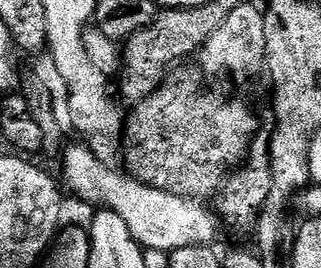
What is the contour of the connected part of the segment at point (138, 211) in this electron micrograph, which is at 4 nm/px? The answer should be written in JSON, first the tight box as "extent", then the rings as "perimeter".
{"extent":[63,145,218,251],"perimeter":[[[85,145],[66,146],[63,151],[65,159],[65,179],[69,187],[81,199],[89,203],[101,203],[106,208],[119,213],[127,221],[131,233],[137,238],[142,248],[151,251],[178,251],[184,247],[200,247],[212,244],[217,235],[218,216],[205,208],[206,204],[187,195],[176,195],[170,191],[160,191],[141,183],[114,169],[100,163],[93,152]]]}

